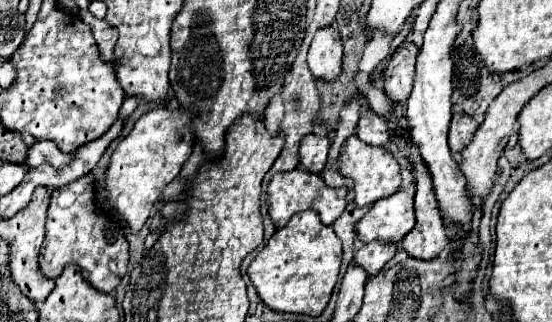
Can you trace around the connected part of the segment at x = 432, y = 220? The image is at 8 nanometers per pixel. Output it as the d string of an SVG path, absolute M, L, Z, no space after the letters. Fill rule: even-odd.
M403 135L397 137L395 143L397 143L399 149L405 149L405 151L407 151L407 157L409 157L409 163L411 163L411 173L413 173L415 185L417 185L417 193L415 193L415 215L417 215L417 223L415 223L415 227L403 237L401 247L403 247L409 255L413 255L413 257L417 257L417 259L433 259L433 257L437 257L437 255L443 251L443 247L447 245L447 231L445 231L445 225L443 225L443 219L441 219L439 203L437 203L437 199L435 199L433 181L431 181L431 175L429 175L429 169L427 169L425 161L421 161L423 157L421 157L421 153L419 153L419 147L417 147L411 139L407 139L407 137L403 137Z

